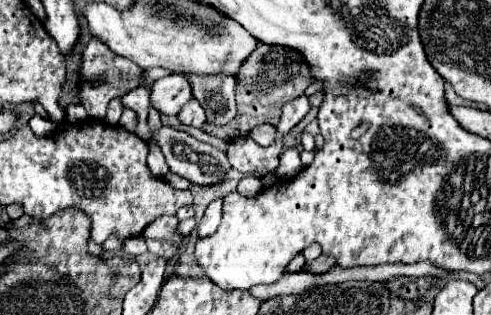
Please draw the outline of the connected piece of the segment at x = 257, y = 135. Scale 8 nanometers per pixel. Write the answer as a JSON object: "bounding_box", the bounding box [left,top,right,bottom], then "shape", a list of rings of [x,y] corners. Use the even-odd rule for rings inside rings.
{"bounding_box":[251,124,277,146],"shape":[[[267,124],[255,126],[255,130],[251,132],[251,138],[261,146],[269,146],[271,142],[275,142],[275,136],[277,136],[277,128],[275,126],[267,126]]]}

